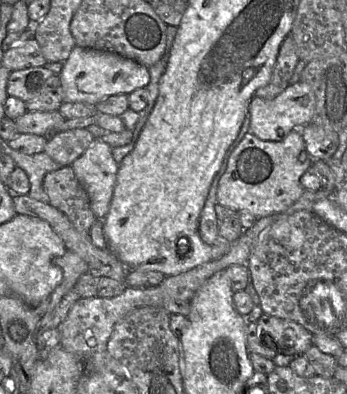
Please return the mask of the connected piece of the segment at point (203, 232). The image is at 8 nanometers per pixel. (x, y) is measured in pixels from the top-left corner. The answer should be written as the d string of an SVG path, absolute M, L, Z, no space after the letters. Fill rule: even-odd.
M224 156L220 170L216 173L213 178L212 184L209 188L208 195L202 209L199 219L199 234L201 239L208 245L214 245L221 240L218 225L219 221L215 213L215 205L217 204L216 191L218 182L221 176L226 170L228 159Z

